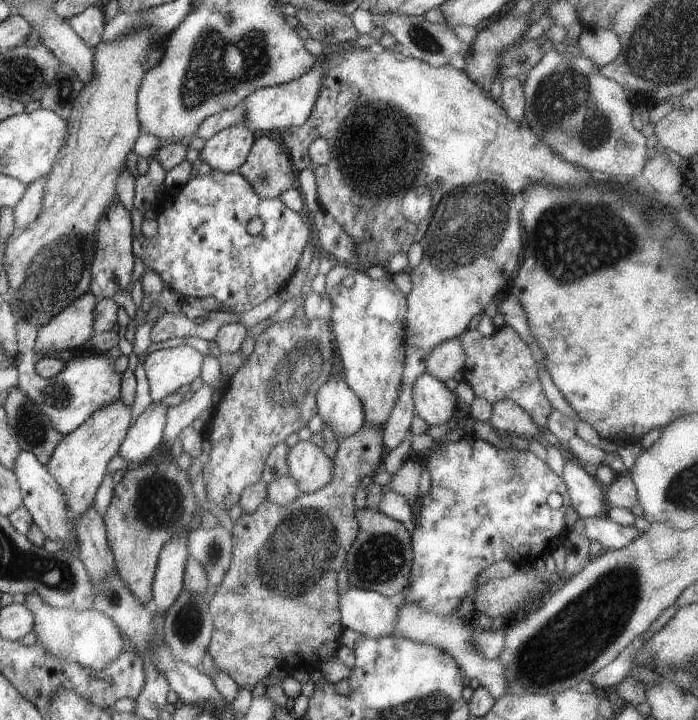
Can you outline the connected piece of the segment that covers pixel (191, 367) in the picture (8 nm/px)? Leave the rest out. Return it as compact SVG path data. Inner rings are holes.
M187 345L160 349L150 353L143 364L152 400L161 401L169 394L176 393L185 384L190 384L201 374L204 359L205 356L202 352Z

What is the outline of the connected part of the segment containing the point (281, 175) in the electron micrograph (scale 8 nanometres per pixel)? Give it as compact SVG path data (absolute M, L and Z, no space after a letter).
M262 134L256 136L245 163L237 170L265 199L280 198L282 192L294 188L294 165L286 148Z

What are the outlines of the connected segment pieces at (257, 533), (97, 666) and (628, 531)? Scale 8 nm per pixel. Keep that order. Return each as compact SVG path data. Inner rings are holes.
M371 425L370 427L362 427L355 435L348 438L339 439L339 444L334 460L335 472L330 483L322 487L318 491L311 493L302 493L297 499L285 505L279 505L275 502L264 499L258 508L252 513L242 513L238 521L233 524L232 530L232 562L230 568L226 571L220 585L216 587L214 596L208 599L209 610L212 614L215 630L212 635L212 642L207 648L210 658L214 661L216 668L231 676L242 689L252 689L256 684L260 684L276 668L284 668L284 670L295 672L298 670L310 671L316 669L318 662L326 662L332 656L336 656L336 652L342 644L340 644L340 632L342 632L342 612L338 612L338 570L342 568L344 560L346 560L346 552L350 550L352 543L356 540L358 534L358 521L354 518L356 506L354 506L354 492L360 486L360 480L368 474L374 474L382 468L384 456L387 454L386 446L383 444L383 428L379 425ZM314 562L330 562L330 564L314 564Z
M28 593L24 606L28 607L35 618L33 628L37 642L61 661L78 663L91 668L96 674L112 662L116 662L123 652L123 638L119 625L107 614L93 609L79 611L71 608L59 609L44 602L38 593Z
M584 517L583 533L591 540L598 540L607 549L621 549L628 546L640 534L636 527L623 527L608 517Z

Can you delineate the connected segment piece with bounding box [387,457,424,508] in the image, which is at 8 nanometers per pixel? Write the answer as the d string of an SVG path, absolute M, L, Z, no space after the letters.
M408 457L398 473L391 478L387 488L404 495L409 500L412 508L416 508L418 500L422 496L418 482L420 482L420 474L422 474L423 469L424 465L421 462Z

